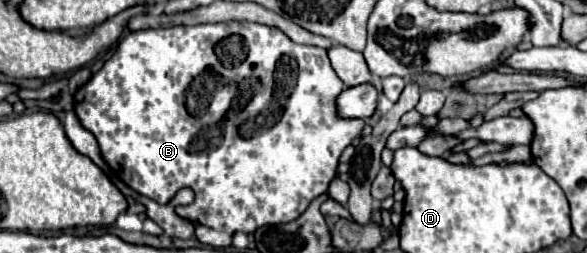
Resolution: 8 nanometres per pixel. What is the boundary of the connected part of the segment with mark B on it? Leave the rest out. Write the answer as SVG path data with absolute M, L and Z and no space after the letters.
M220 22L220 24L196 24L196 26L172 26L172 28L158 28L158 30L136 30L122 38L114 50L114 54L104 62L100 72L96 72L86 86L82 86L74 94L74 110L86 130L90 130L102 150L102 158L106 164L138 194L158 202L168 204L174 194L190 186L196 194L196 200L190 206L176 206L176 214L188 218L190 222L204 224L208 228L224 230L224 232L256 232L262 226L270 224L284 224L296 220L308 204L328 190L330 180L336 176L338 158L348 144L356 136L360 136L364 128L362 118L340 118L336 114L336 98L340 90L344 90L344 82L338 78L334 68L330 66L328 52L318 46L306 46L292 42L282 30L256 24L256 22Z

